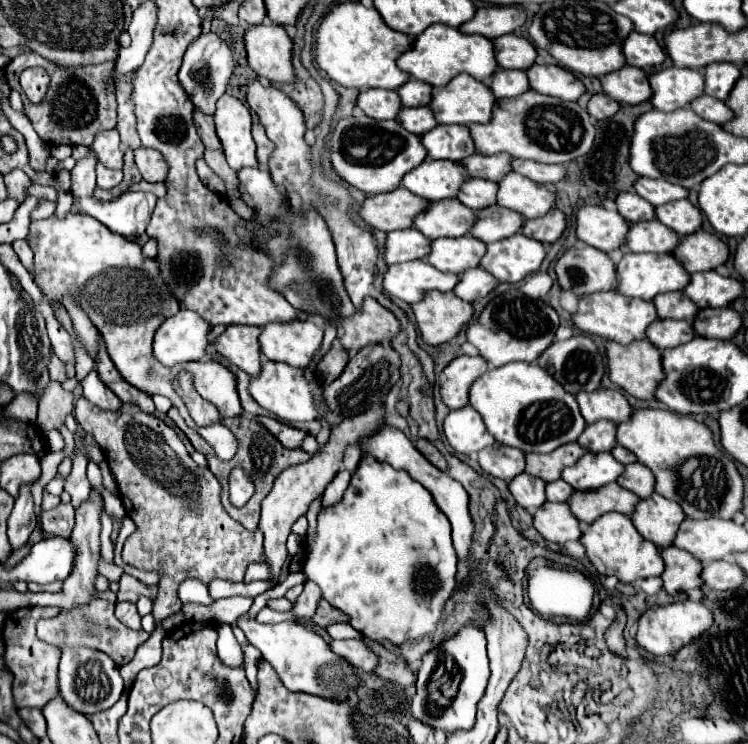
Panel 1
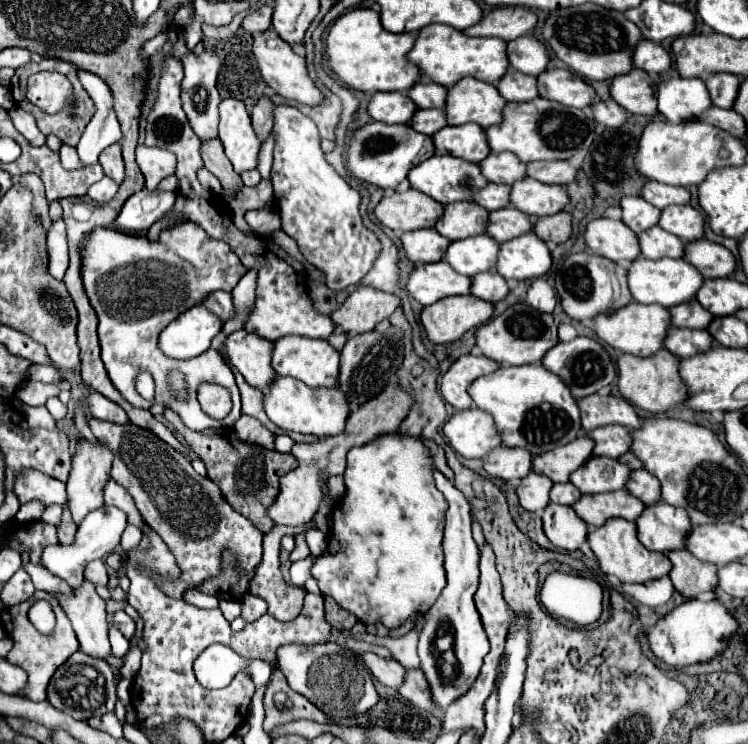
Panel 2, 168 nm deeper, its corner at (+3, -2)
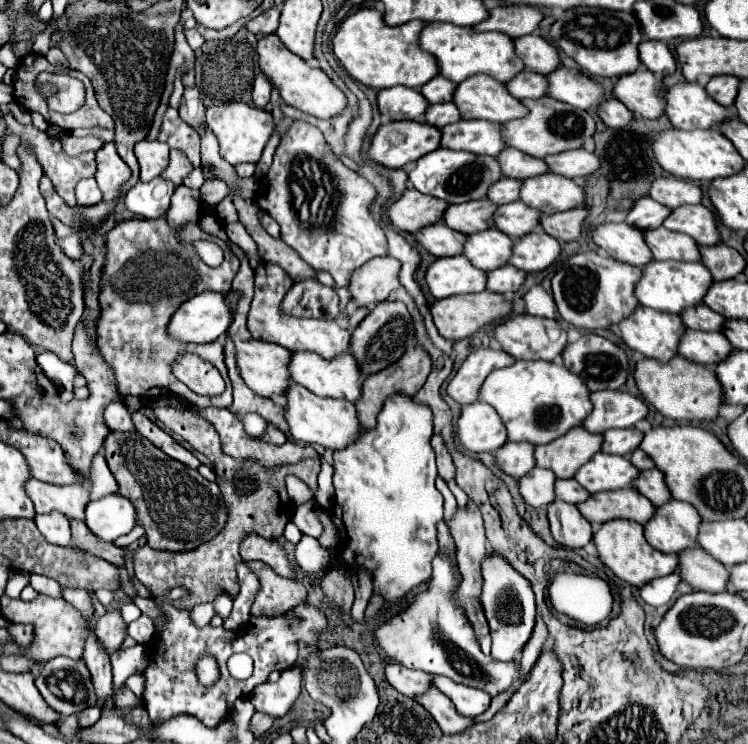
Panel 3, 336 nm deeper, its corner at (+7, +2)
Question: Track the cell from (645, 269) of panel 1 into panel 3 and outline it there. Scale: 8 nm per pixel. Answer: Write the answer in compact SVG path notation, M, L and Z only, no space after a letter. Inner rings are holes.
M652 260L642 268L642 276L636 282L636 298L642 306L660 310L660 312L670 312L670 314L680 314L684 308L698 304L704 294L708 292L712 284L712 276L706 270L704 264L700 262L676 262L676 260Z

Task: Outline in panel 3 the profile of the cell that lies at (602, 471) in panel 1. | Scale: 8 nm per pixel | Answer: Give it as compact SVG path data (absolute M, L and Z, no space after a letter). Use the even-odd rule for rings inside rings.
M598 452L592 456L590 462L580 466L574 478L590 494L594 494L602 490L618 490L630 486L636 476L638 476L638 468L632 466L624 456Z

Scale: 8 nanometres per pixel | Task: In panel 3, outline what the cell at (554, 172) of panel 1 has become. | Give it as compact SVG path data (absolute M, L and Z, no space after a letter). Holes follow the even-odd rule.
M584 148L568 150L564 154L554 154L552 158L544 158L548 164L548 170L554 174L560 174L564 178L582 178L590 176L600 168L600 160L596 154L586 152Z

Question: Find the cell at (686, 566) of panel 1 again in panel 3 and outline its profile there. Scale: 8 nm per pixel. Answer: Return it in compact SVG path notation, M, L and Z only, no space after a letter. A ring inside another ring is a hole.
M702 548L682 550L678 554L678 574L682 582L702 592L722 592L728 584L728 568Z

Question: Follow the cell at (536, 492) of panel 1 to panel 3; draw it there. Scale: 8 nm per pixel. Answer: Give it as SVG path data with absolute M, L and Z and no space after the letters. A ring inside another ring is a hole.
M534 466L526 476L522 476L518 480L524 502L534 508L548 506L556 498L554 496L554 480L556 480L554 472Z

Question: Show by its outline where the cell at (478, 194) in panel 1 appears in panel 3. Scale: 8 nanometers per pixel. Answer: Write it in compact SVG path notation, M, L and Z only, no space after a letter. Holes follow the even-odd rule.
M500 178L498 182L494 182L488 190L488 200L494 204L508 204L518 200L518 192L520 192L520 180L512 180L512 178Z

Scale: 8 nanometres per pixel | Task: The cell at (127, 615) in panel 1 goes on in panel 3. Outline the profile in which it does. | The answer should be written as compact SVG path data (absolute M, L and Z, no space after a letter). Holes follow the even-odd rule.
M106 610L96 622L96 636L108 652L116 652L126 638L126 622L118 610Z

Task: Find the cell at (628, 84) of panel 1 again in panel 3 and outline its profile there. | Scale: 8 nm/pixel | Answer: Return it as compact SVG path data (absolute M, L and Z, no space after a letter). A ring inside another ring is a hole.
M644 66L632 74L620 76L614 84L614 98L640 118L658 118L664 114L662 92L664 84Z

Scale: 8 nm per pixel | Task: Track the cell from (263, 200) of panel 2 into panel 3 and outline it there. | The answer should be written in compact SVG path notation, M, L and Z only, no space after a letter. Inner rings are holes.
M232 222L232 224L226 224L226 234L230 238L230 242L234 242L236 246L240 246L248 258L250 258L250 266L256 268L260 264L260 258L258 258L258 250L256 250L256 244L252 240L252 236L246 232L246 228L240 224L240 222Z

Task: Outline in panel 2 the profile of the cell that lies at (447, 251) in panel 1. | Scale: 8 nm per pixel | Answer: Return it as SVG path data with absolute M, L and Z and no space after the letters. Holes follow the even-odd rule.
M470 236L464 240L456 240L446 250L444 260L452 264L452 268L464 276L476 276L480 272L488 272L496 268L500 244L486 236Z

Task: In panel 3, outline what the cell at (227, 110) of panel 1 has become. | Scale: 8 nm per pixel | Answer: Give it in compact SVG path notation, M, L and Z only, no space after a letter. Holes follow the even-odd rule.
M220 102L216 106L210 106L206 110L206 120L208 120L210 130L216 134L220 142L220 156L232 166L240 162L258 162L274 130L272 114L268 114L266 110L254 108L254 106L246 106L242 102Z

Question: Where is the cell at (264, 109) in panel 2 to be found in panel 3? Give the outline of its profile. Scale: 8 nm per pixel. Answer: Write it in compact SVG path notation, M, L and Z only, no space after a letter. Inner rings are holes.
M258 74L256 82L254 82L254 90L252 90L254 106L264 108L270 102L270 92L272 92L272 84L268 82L268 78L264 74Z

